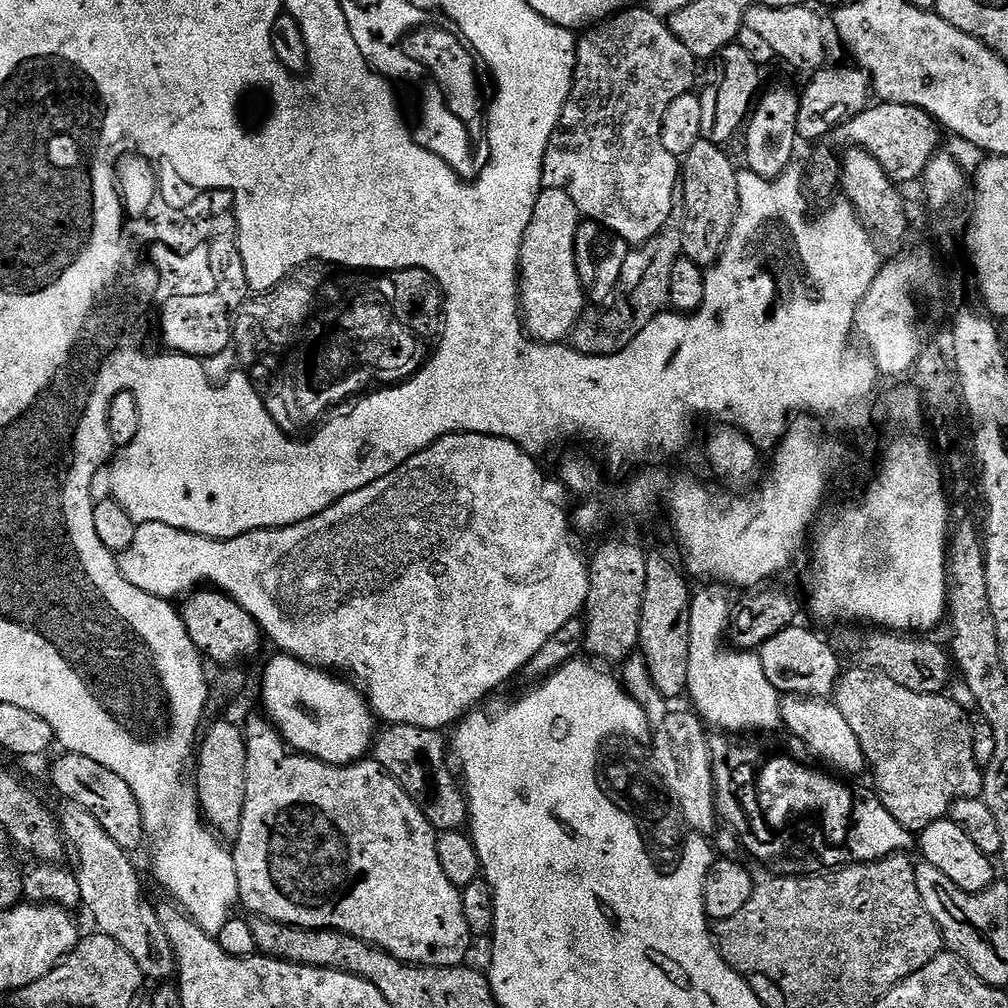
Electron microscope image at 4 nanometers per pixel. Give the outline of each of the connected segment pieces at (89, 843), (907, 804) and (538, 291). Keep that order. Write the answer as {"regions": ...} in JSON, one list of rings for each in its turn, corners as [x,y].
{"regions":[[[[64,802],[61,805],[61,808],[58,808],[60,829],[64,831],[64,839],[70,845],[71,851],[72,848],[76,851],[74,871],[78,878],[78,886],[82,890],[80,902],[85,909],[88,907],[93,922],[100,927],[97,928],[99,935],[114,938],[114,942],[118,942],[118,946],[123,946],[130,954],[130,958],[134,958],[134,962],[138,962],[138,970],[142,970],[142,974],[149,981],[171,981],[176,971],[176,955],[170,946],[170,938],[166,934],[162,922],[158,922],[158,914],[153,901],[150,902],[144,897],[140,876],[136,873],[135,866],[132,865],[133,857],[125,852],[122,846],[118,846],[118,842],[114,842],[114,838],[110,838],[110,834],[106,834],[106,830],[102,830],[102,826],[98,826],[94,814],[82,810],[82,806],[77,804]]],[[[859,666],[852,667],[841,675],[837,681],[837,688],[834,693],[834,703],[836,708],[842,711],[842,716],[846,718],[846,722],[850,725],[850,730],[854,734],[858,734],[858,742],[864,748],[865,761],[876,771],[876,788],[879,798],[886,806],[886,810],[890,810],[890,814],[894,814],[894,818],[898,822],[902,822],[902,826],[906,826],[906,830],[910,830],[914,834],[923,832],[926,826],[930,826],[934,822],[945,819],[952,811],[952,804],[959,800],[965,800],[971,796],[979,797],[984,791],[984,774],[981,765],[977,764],[974,758],[974,738],[972,737],[973,721],[968,720],[968,716],[964,713],[964,708],[960,704],[955,704],[948,697],[948,694],[922,694],[914,690],[906,690],[906,686],[898,686],[894,678],[886,678],[886,674],[876,671],[873,668],[862,668]]],[[[544,188],[526,228],[520,251],[520,306],[529,337],[542,344],[567,341],[586,311],[586,289],[580,283],[576,265],[576,235],[581,219],[574,198],[566,190]]]]}

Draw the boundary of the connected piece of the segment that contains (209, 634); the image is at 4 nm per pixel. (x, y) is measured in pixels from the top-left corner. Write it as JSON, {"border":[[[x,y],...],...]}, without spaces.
{"border":[[[197,590],[191,593],[183,604],[182,615],[186,634],[190,634],[190,642],[194,642],[205,661],[212,663],[213,660],[217,666],[236,666],[259,650],[260,640],[262,641],[259,622],[250,614],[246,614],[246,610],[242,610],[242,606],[238,606],[238,602],[234,602],[227,592]]]}

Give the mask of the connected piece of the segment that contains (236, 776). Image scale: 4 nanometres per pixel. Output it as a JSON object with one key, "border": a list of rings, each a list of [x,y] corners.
{"border":[[[213,719],[211,721],[212,725],[209,728],[207,725],[206,731],[199,741],[198,751],[194,757],[194,768],[196,764],[194,783],[196,785],[196,797],[200,803],[200,811],[208,827],[221,837],[229,836],[229,838],[235,838],[240,833],[240,823],[246,806],[246,754],[248,751],[246,750],[245,729],[241,725],[239,728],[232,720],[224,719]]]}

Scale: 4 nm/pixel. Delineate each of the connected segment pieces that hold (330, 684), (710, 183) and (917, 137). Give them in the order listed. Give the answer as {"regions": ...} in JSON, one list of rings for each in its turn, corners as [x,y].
{"regions":[[[[276,654],[264,668],[264,708],[289,749],[327,764],[355,764],[365,759],[378,732],[377,717],[359,687],[287,654]]],[[[701,138],[694,146],[694,148],[690,150],[689,153],[685,154],[684,157],[682,157],[682,203],[686,206],[685,242],[683,256],[690,258],[690,262],[694,262],[697,264],[697,266],[699,266],[699,268],[703,268],[705,270],[711,268],[713,264],[717,264],[717,262],[720,261],[720,256],[724,252],[726,242],[730,238],[732,227],[736,221],[736,215],[740,209],[740,195],[738,194],[738,168],[737,165],[732,165],[731,158],[728,157],[724,151],[725,149],[721,147],[721,145]]],[[[876,102],[857,116],[833,128],[826,140],[837,150],[866,150],[879,162],[882,170],[886,170],[891,180],[896,181],[897,185],[905,186],[904,184],[910,183],[911,180],[919,181],[923,177],[926,166],[941,147],[940,135],[942,129],[929,112],[905,104]]]]}

